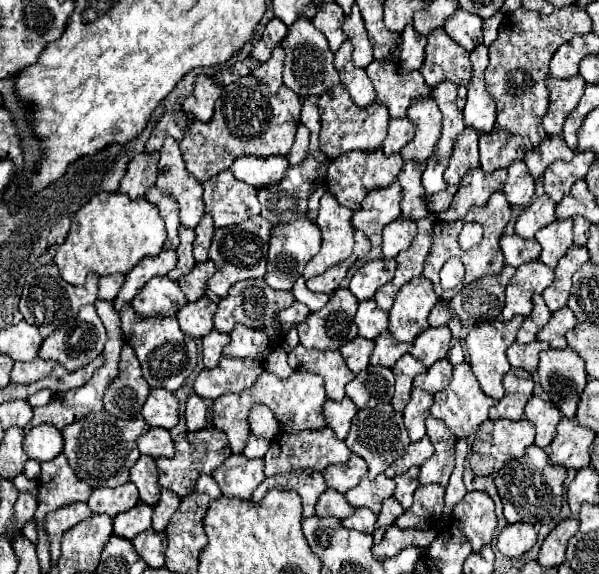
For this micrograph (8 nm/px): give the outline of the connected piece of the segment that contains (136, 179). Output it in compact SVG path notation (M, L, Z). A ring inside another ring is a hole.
M142 152L142 154L138 154L136 158L132 158L130 164L128 164L126 176L122 178L120 192L128 194L128 196L132 196L132 198L144 196L144 192L156 182L158 158L160 158L158 152L152 152L152 154Z

